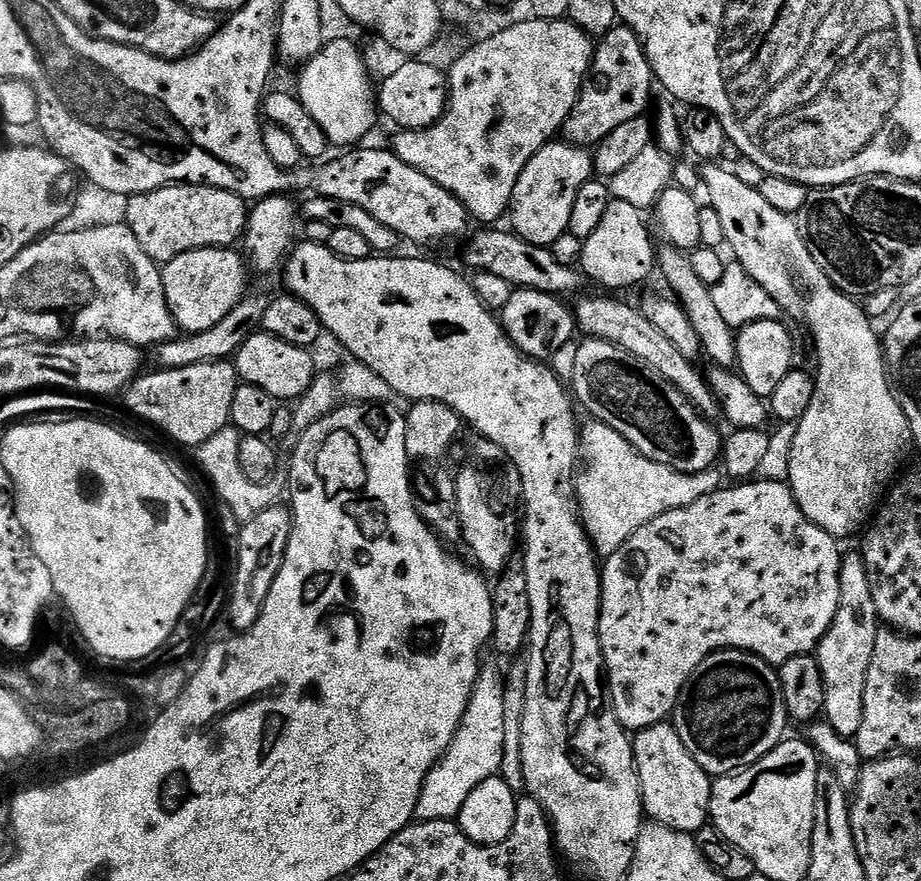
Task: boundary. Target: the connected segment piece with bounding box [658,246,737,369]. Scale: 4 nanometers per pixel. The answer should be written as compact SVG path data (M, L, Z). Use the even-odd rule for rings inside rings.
M661 247L658 252L658 272L659 275L664 275L665 282L672 287L671 295L680 301L686 318L690 318L694 331L700 339L701 353L705 357L709 356L712 359L711 363L717 368L735 369L737 367L736 332L728 325L726 318L722 318L722 313L714 307L712 289L702 282L697 274L694 274L689 257L678 248Z

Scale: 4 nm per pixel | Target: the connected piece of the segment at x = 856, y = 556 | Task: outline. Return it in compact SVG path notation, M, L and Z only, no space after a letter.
M852 550L852 553L845 555L840 562L840 597L838 598L838 614L834 614L834 622L830 630L826 630L824 637L820 639L819 646L816 647L815 657L822 672L822 682L824 683L824 710L823 719L828 719L828 724L833 728L835 735L840 738L854 738L858 734L858 726L862 726L862 706L864 705L864 695L866 694L866 674L870 670L870 658L874 658L874 646L878 634L882 631L882 621L878 610L874 610L874 598L870 595L870 578L866 578L866 562L859 551Z

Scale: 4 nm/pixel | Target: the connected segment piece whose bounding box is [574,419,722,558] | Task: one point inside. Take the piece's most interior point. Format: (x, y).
(618, 490)

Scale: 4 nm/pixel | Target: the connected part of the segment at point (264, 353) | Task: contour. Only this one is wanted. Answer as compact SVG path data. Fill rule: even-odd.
M257 330L236 351L236 375L243 383L266 390L266 394L273 396L277 402L295 402L302 394L306 394L318 375L312 354L309 349L290 346L290 342L282 342L282 338L274 338L269 332Z

